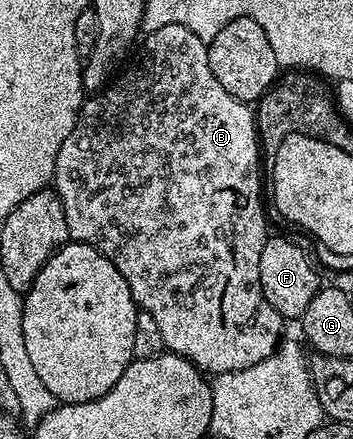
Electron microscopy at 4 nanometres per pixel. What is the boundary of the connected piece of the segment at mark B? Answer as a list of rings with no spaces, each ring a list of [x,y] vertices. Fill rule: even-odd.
[[[164,24],[164,28],[156,28],[156,32],[141,39],[141,46],[142,55],[135,60],[131,70],[123,69],[109,85],[91,93],[83,101],[68,140],[60,144],[52,188],[64,204],[64,220],[68,220],[71,239],[96,248],[96,252],[104,255],[114,265],[116,272],[128,280],[135,306],[156,320],[169,353],[186,358],[210,376],[252,368],[252,364],[260,364],[260,360],[272,356],[284,338],[284,319],[274,311],[272,304],[268,304],[260,284],[260,252],[264,252],[268,231],[266,214],[262,211],[262,170],[258,167],[260,143],[255,111],[247,103],[236,100],[232,92],[224,92],[220,80],[212,76],[207,43],[202,42],[196,32],[188,32],[184,24]]]

